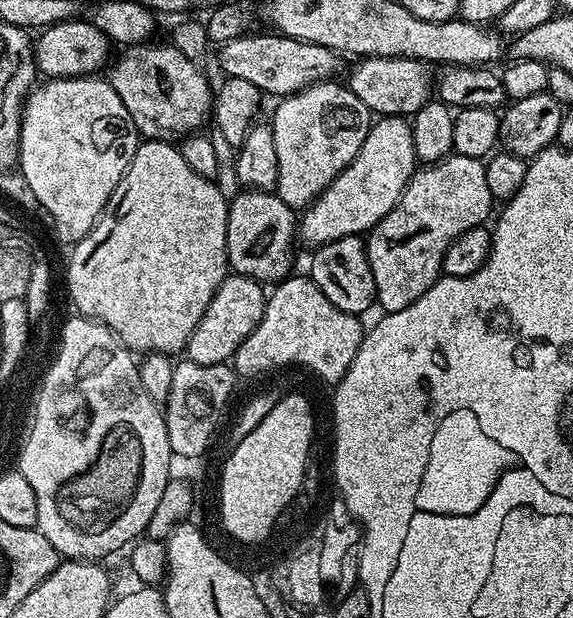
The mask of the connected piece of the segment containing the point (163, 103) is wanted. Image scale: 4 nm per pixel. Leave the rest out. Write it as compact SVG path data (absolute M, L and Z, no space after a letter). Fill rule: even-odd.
M145 43L125 48L122 52L124 54L117 61L115 58L111 62L106 77L111 81L114 91L118 91L118 99L122 99L122 103L126 103L126 111L130 111L130 119L134 119L134 127L141 138L149 141L171 142L173 139L183 138L189 133L195 133L205 128L204 120L206 122L209 120L214 104L214 89L211 84L208 86L203 71L196 66L199 64L193 58L187 57L177 45L154 44Z

